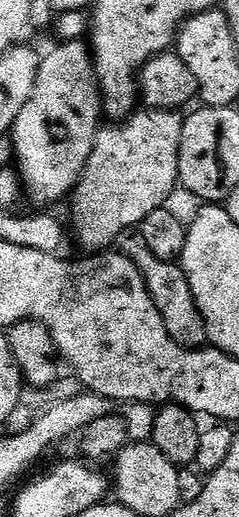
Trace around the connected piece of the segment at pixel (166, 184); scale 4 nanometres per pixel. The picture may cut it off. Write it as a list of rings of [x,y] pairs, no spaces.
[[[139,108],[130,118],[104,125],[95,135],[93,152],[70,199],[71,226],[87,252],[114,247],[120,236],[139,227],[149,212],[168,205],[167,197],[179,182],[183,119],[184,115],[174,110]]]

